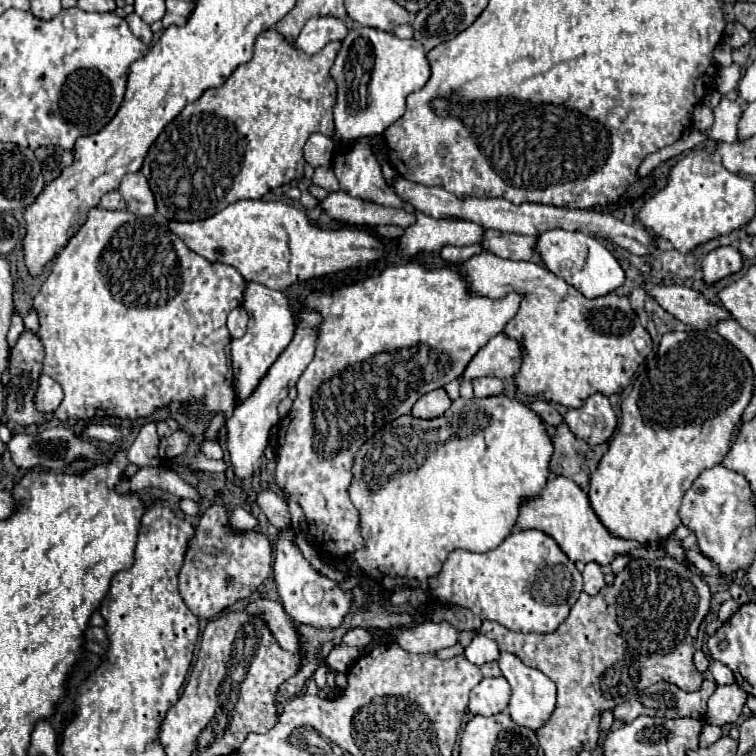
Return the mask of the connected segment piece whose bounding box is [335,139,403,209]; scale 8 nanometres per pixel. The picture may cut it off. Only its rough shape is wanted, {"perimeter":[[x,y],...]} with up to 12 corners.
{"perimeter":[[359,139],[335,173],[351,197],[403,207],[381,165]]}

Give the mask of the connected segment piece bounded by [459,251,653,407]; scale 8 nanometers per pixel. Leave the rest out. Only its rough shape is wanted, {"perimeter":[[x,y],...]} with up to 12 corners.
{"perimeter":[[489,251],[477,295],[525,297],[505,335],[515,385],[581,407],[621,393],[653,349],[625,295],[587,299]]}

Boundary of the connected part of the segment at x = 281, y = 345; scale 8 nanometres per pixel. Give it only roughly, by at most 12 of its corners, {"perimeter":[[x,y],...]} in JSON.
{"perimeter":[[247,283],[249,327],[231,339],[233,389],[245,401],[295,319],[283,291]]}

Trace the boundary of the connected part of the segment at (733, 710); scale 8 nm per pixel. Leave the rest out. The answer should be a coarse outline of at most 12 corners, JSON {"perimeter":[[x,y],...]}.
{"perimeter":[[737,683],[719,685],[705,721],[735,723],[747,693]]}

